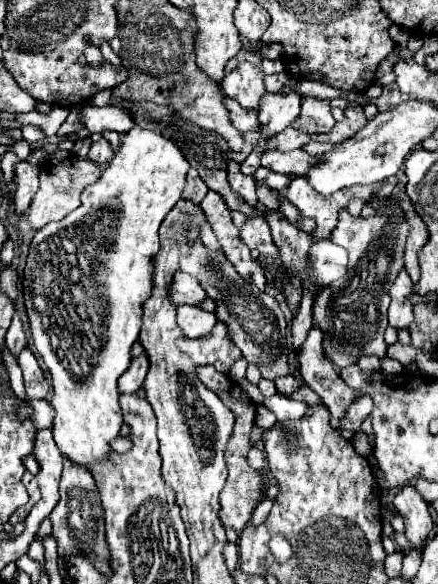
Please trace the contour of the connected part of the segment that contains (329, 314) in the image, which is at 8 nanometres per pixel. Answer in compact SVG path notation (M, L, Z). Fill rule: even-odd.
M340 211L338 217L338 225L332 231L332 243L344 247L348 251L348 267L346 267L346 275L340 281L330 283L328 287L324 287L314 301L312 307L312 325L322 329L324 333L324 353L328 357L328 361L332 361L332 365L336 367L348 367L354 361L358 361L358 357L362 355L376 355L376 357L386 357L386 343L384 343L384 331L388 327L388 305L390 305L390 287L396 279L396 275L402 271L404 261L404 241L408 237L408 223L404 221L404 217L394 215L394 217L386 217L386 215L374 215L368 219L362 217L352 217L348 215L348 211Z

